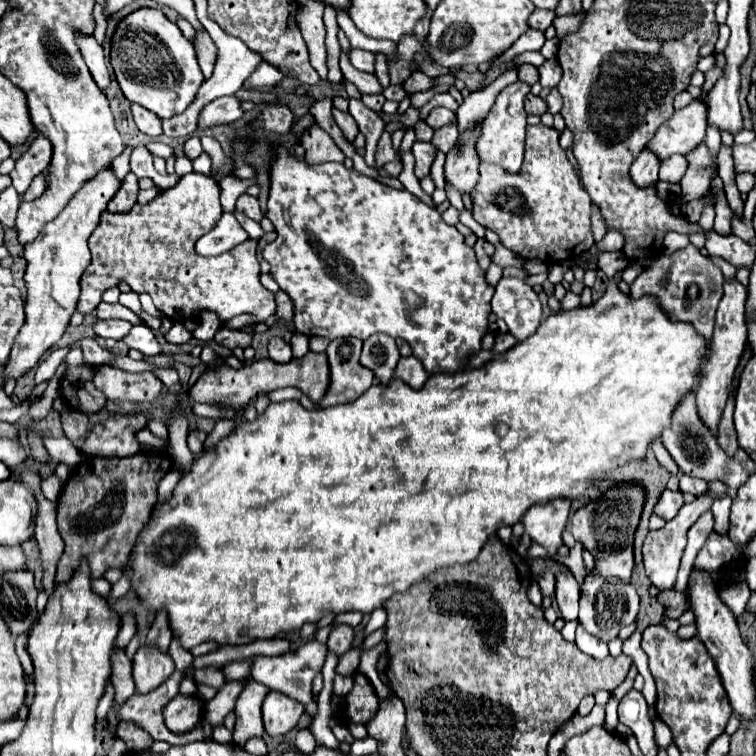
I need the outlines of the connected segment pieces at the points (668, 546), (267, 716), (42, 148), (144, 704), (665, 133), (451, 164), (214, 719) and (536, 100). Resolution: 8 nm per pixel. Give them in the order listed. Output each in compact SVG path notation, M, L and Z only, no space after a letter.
M711 484L711 492L703 494L703 496L697 496L697 500L691 502L691 504L685 504L685 508L681 508L681 516L677 516L677 520L669 520L665 524L665 528L651 530L647 534L645 544L643 544L643 562L645 562L645 570L647 570L647 576L649 576L653 586L657 586L659 590L673 588L675 578L677 578L677 570L679 570L679 562L681 562L681 556L683 556L683 550L687 546L687 530L691 528L691 524L703 512L707 512L711 508L713 500L719 498L721 494L727 494L725 484Z
M269 692L263 700L263 724L265 732L269 736L285 736L289 730L293 730L305 712L303 704L297 704L297 700L281 694L281 692Z
M39 134L33 140L33 144L29 146L29 150L15 162L15 168L9 174L13 180L13 186L19 194L25 194L25 190L29 188L33 178L49 166L51 156L53 156L53 144L49 142L49 138Z
M173 672L169 676L169 680L165 684L161 684L157 690L153 690L151 694L133 694L121 708L119 708L119 716L123 720L131 720L135 724L139 724L141 728L145 728L153 740L163 740L171 744L173 732L167 730L165 722L163 722L163 708L165 704L179 694L179 682L181 682L183 674L181 672Z
M693 100L683 110L677 110L669 120L665 120L655 136L649 140L647 148L659 158L667 160L673 154L685 154L695 148L705 138L707 128L707 106Z
M481 126L465 130L455 146L447 154L445 162L445 178L459 190L459 192L471 192L473 184L477 184L477 166L479 156L475 150L477 138L481 136Z
M237 680L237 682L227 682L213 700L207 702L207 714L205 720L215 728L223 724L223 718L235 708L237 696L241 694L241 690L245 688L247 680Z
M529 92L529 94L527 94L527 98L525 98L525 110L527 110L527 114L543 116L543 114L547 112L547 104L545 104L545 100L543 100L543 98L533 96L533 94Z

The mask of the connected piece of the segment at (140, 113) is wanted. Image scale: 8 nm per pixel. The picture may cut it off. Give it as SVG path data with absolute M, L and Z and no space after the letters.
M133 104L131 110L133 110L135 124L143 134L147 134L147 136L161 136L163 134L161 120L157 120L157 116L153 116L153 112L149 112L147 108L141 108L139 104Z

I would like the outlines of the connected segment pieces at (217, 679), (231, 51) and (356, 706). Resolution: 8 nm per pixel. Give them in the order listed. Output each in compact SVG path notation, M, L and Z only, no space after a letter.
M205 666L205 668L199 668L195 672L195 680L199 684L207 684L207 686L213 686L213 688L221 688L227 680L225 680L225 674L221 668L215 668L215 666Z
M205 18L205 20L199 20L205 30L209 32L209 36L213 38L213 42L217 44L217 62L215 62L215 70L213 70L213 76L209 80L203 82L203 86L199 88L199 94L197 94L197 100L189 106L189 108L203 108L205 104L209 104L211 100L217 100L219 96L225 96L225 94L235 94L243 82L253 74L253 70L257 70L257 64L261 64L261 56L257 56L257 52L249 52L249 48L245 48L245 44L237 38L231 38L227 36L225 32L221 32L221 28Z
M355 674L351 692L343 700L345 724L369 724L379 710L379 698L363 674Z

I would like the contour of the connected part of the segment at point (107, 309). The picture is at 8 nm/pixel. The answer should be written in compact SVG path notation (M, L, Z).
M101 302L99 308L95 310L97 316L109 320L109 318L123 318L123 320L129 320L131 324L143 324L143 320L139 316L135 316L129 308L121 306L119 302L117 304L107 304L107 302Z

